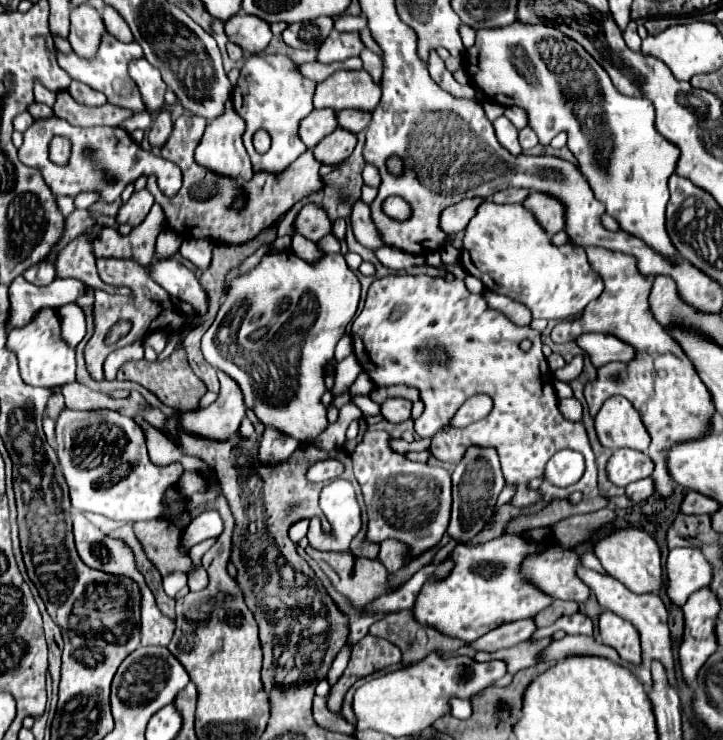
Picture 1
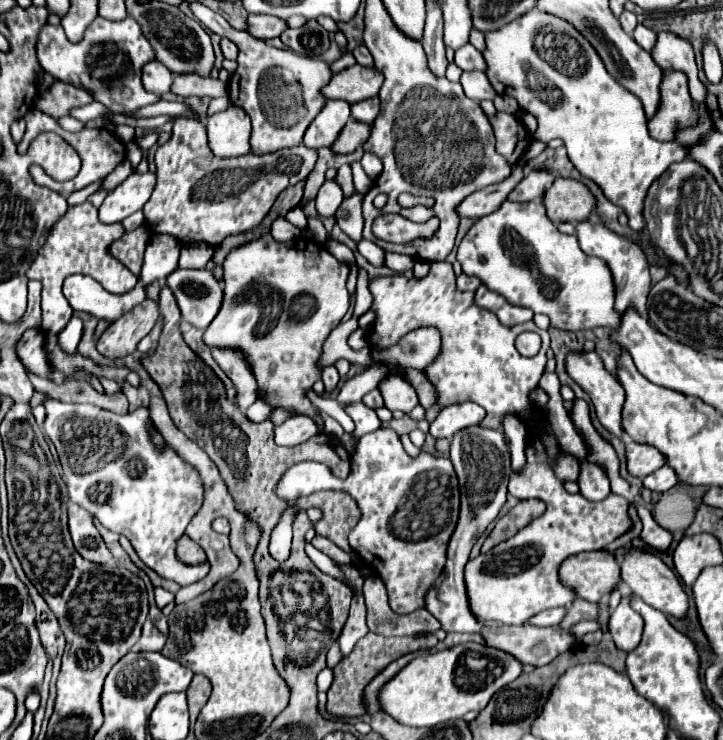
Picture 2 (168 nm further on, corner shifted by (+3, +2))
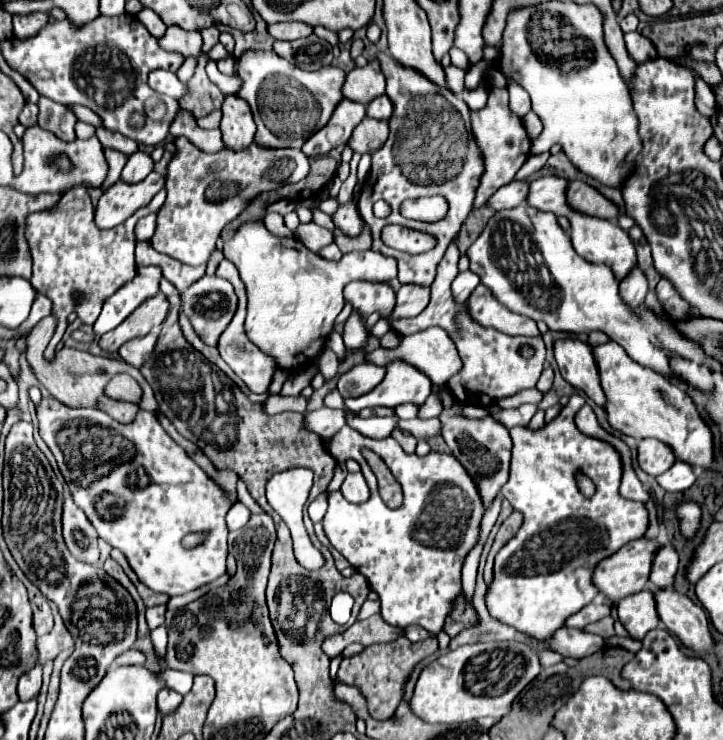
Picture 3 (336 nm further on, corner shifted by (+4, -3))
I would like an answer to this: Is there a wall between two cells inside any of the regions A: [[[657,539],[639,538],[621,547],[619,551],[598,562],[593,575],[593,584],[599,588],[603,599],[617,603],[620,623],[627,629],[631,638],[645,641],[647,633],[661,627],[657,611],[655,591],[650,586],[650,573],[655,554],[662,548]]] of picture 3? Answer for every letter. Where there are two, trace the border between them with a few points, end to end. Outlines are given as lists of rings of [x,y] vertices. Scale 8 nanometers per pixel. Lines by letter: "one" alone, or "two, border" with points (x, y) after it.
A: two, border (649, 586), (623, 596), (617, 603)

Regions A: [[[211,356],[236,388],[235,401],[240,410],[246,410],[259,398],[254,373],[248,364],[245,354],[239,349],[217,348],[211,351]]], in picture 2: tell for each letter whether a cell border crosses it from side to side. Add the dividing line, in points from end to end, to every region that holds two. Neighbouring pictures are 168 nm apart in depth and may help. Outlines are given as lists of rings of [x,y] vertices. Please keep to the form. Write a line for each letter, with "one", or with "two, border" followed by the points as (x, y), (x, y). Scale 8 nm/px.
A: one

